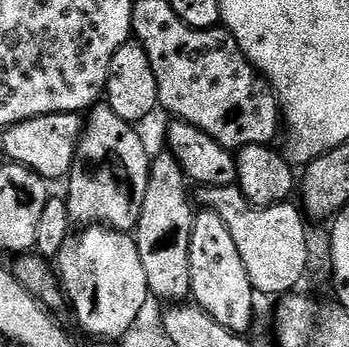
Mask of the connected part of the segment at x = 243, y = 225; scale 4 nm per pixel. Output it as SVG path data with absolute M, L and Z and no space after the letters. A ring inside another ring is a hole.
M236 185L200 188L195 199L202 208L219 213L227 229L231 229L235 249L239 249L239 257L243 257L243 269L247 269L247 277L258 296L284 297L300 288L297 286L304 281L305 270L309 267L309 231L305 228L306 216L296 202L253 207Z

